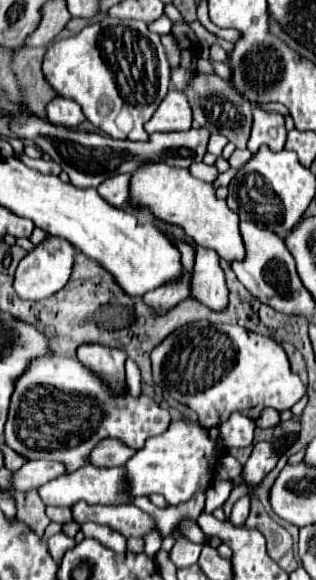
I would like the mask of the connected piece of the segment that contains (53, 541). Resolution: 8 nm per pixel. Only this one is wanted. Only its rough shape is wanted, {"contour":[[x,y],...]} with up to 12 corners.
{"contour":[[65,533],[47,539],[49,553],[55,563],[75,547],[75,541]]}

